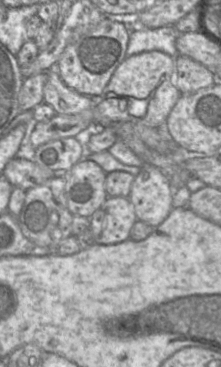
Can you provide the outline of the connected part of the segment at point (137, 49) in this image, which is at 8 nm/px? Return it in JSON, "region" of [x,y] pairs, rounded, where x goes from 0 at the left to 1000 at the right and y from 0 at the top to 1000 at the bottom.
{"region":[[[778,68],[719,76],[597,74],[570,155],[665,139],[729,139],[792,158],[810,150],[796,131],[805,95]]]}

